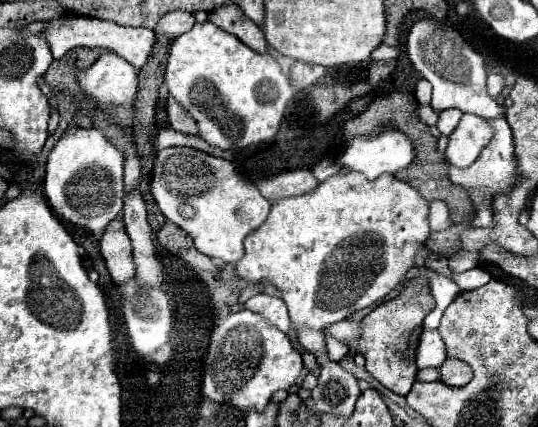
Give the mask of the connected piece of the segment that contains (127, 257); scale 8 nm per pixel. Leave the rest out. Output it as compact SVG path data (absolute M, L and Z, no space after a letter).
M114 219L102 239L100 239L100 253L106 261L108 273L116 285L124 285L126 279L134 277L134 261L132 261L132 245L126 235L124 223Z

